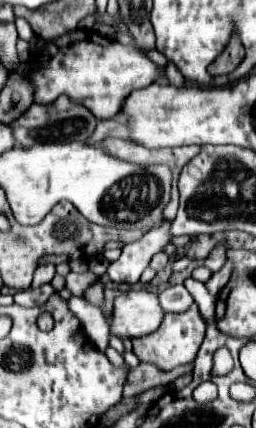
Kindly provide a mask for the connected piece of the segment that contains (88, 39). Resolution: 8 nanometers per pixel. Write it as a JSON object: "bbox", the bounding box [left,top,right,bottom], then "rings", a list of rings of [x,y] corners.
{"bbox":[31,28,165,120],"rings":[[[81,28],[47,42],[43,54],[33,60],[33,68],[37,68],[31,72],[31,80],[37,86],[35,102],[51,104],[61,94],[67,94],[71,100],[87,106],[99,120],[115,118],[123,108],[123,100],[133,90],[145,88],[165,76],[155,62],[135,48]]]}

